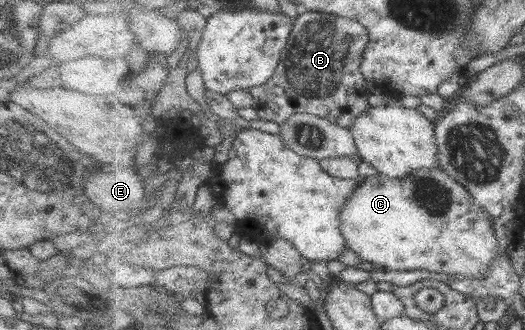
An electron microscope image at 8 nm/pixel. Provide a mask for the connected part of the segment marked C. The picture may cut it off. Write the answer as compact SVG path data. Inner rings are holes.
M440 166L418 169L401 179L374 174L360 180L340 211L342 234L358 257L385 270L427 270L436 274L480 278L499 255L499 240L491 216L453 176Z

